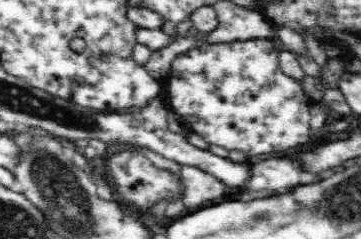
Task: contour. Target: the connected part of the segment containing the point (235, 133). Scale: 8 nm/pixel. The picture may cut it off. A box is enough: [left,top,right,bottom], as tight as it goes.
[167,38,314,157]

